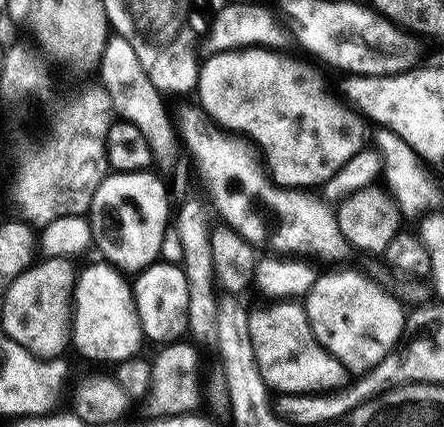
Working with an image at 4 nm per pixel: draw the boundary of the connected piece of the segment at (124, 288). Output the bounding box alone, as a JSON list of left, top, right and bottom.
[72,262,143,360]

